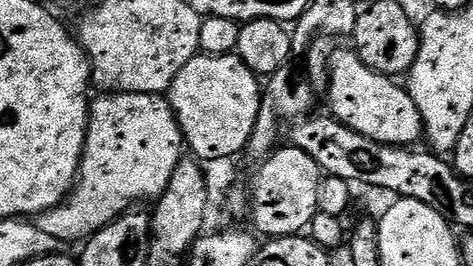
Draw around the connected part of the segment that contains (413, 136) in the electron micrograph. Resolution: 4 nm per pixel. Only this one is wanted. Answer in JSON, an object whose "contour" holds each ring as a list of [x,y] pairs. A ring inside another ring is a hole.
{"contour":[[[355,50],[340,51],[332,59],[332,76],[328,79],[328,103],[332,106],[331,114],[342,125],[362,133],[379,143],[388,143],[392,147],[408,147],[416,145],[420,137],[425,134],[426,124],[420,116],[419,109],[408,95],[403,86],[400,87],[395,78],[379,75],[374,69],[370,69],[356,56]]]}

